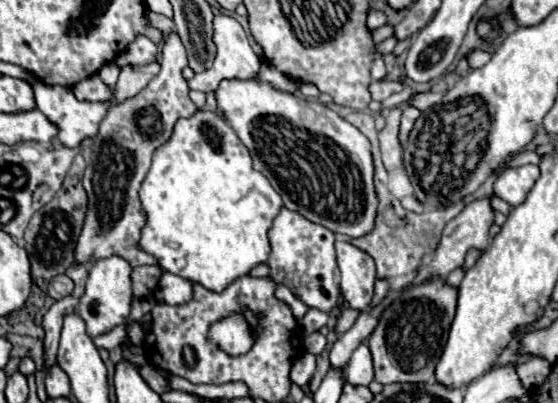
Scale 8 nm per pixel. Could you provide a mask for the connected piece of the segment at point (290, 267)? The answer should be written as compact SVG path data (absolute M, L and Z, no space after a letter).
M281 208L271 230L271 256L267 266L271 278L277 284L287 286L305 306L317 308L321 312L331 312L341 298L341 288L337 280L337 260L335 260L335 234L325 226L313 224L297 212Z

